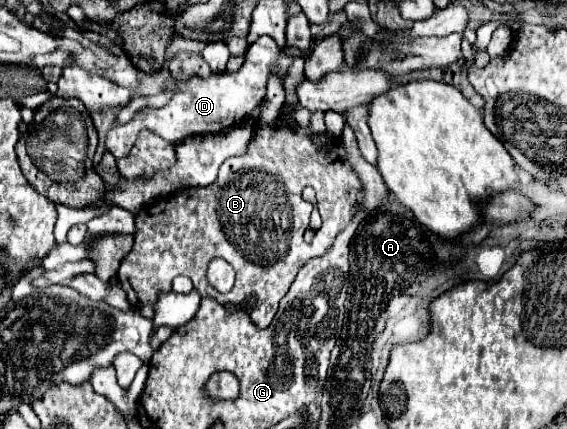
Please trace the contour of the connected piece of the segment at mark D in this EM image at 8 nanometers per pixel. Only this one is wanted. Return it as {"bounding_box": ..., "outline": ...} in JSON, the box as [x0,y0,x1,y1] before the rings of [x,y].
{"bounding_box":[105,35,293,159],"outline":[[[263,35],[259,37],[255,43],[249,45],[247,49],[247,59],[243,63],[243,67],[237,73],[211,73],[207,79],[201,77],[189,77],[185,81],[175,81],[175,79],[167,79],[165,89],[177,89],[177,93],[171,97],[171,101],[165,107],[143,107],[129,123],[119,125],[113,123],[113,127],[107,133],[105,139],[105,147],[107,151],[113,153],[115,159],[127,157],[127,153],[131,151],[137,133],[147,129],[159,137],[163,137],[165,141],[183,141],[185,137],[191,135],[203,135],[203,133],[219,133],[219,129],[227,129],[231,125],[237,125],[239,121],[245,121],[245,117],[261,103],[263,95],[265,95],[265,85],[267,85],[267,77],[269,77],[269,63],[271,61],[279,61],[279,77],[285,77],[287,67],[293,63],[293,57],[287,57],[279,51],[277,43]]]}

